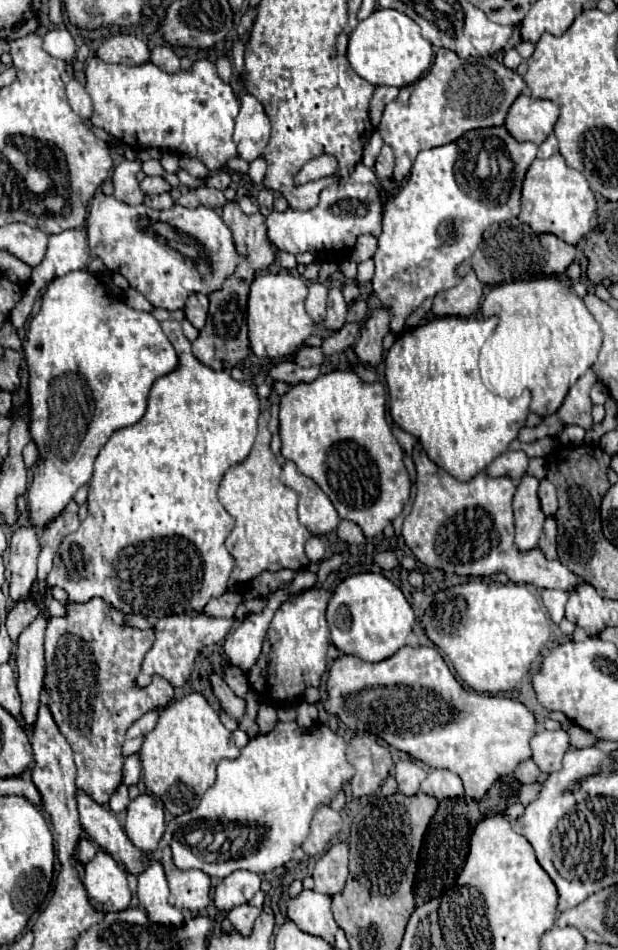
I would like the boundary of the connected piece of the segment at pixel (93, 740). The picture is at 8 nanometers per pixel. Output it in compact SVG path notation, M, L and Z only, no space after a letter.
M95 597L87 603L67 603L65 617L51 617L45 633L45 689L49 693L49 709L51 715L71 745L75 753L77 765L77 789L87 793L99 805L107 805L111 795L121 785L121 769L123 769L123 755L121 745L125 731L139 719L143 713L151 709L165 709L173 701L173 687L155 677L147 689L135 689L135 677L139 673L139 663L143 661L145 653L151 649L155 641L153 629L139 631L125 625L115 625L109 617L109 605Z

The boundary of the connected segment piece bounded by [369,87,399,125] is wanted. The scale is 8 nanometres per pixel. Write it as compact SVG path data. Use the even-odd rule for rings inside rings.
M377 87L373 97L371 97L371 103L369 103L369 117L371 117L371 123L377 125L379 119L381 119L381 113L385 109L385 105L389 101L393 101L397 97L397 87Z

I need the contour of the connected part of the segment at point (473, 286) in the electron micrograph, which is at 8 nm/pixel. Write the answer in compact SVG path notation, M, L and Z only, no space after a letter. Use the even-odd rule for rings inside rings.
M469 271L457 287L451 287L451 289L435 295L433 315L437 315L437 317L447 317L447 315L469 317L479 311L481 295L483 295L483 285L475 277L475 273Z

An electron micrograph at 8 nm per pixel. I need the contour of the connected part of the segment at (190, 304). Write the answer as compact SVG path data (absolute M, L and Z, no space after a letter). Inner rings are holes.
M191 293L187 299L187 305L183 309L185 319L195 327L195 329L203 329L205 325L205 317L207 317L207 309L209 309L209 299L201 293Z

